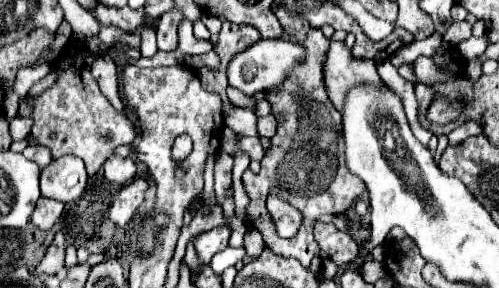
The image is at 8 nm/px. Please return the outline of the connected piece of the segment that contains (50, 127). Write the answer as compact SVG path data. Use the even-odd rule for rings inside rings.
M68 43L60 55L52 61L54 69L58 69L58 79L52 87L44 89L36 99L28 95L20 101L20 117L32 117L32 137L36 143L50 149L54 159L64 155L78 155L84 159L88 175L96 175L104 161L112 155L112 151L120 145L128 145L138 137L136 123L118 113L104 93L98 87L98 81L92 77L90 67L98 59L98 51L90 51L86 45Z

